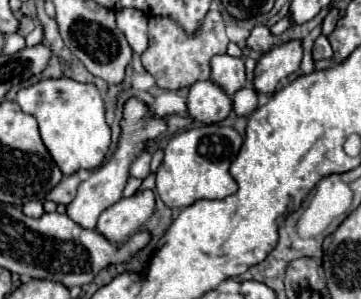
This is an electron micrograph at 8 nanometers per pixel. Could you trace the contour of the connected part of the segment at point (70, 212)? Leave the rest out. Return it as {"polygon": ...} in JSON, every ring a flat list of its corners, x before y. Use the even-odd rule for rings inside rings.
{"polygon":[[130,97,124,101,120,129,122,131,120,131,120,139,118,139,118,147,116,147,114,155,106,163,102,163,98,169,94,169,86,181,80,183,74,201,66,207,66,215,84,229,96,229,96,221,98,221,100,213,122,199,122,189,130,177,128,169,130,169,132,161,146,149,148,141,154,141,158,135,162,135,166,131,166,119,154,115,150,111,150,107,144,101,140,101,138,97]]}

